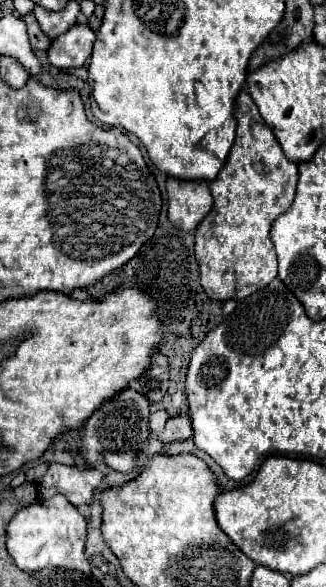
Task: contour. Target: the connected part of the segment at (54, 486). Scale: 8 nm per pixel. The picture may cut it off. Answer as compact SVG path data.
M52 463L44 479L38 483L38 493L40 497L46 497L46 499L60 493L72 505L82 507L82 505L90 505L102 479L104 479L104 473L98 469L78 469L72 465Z

